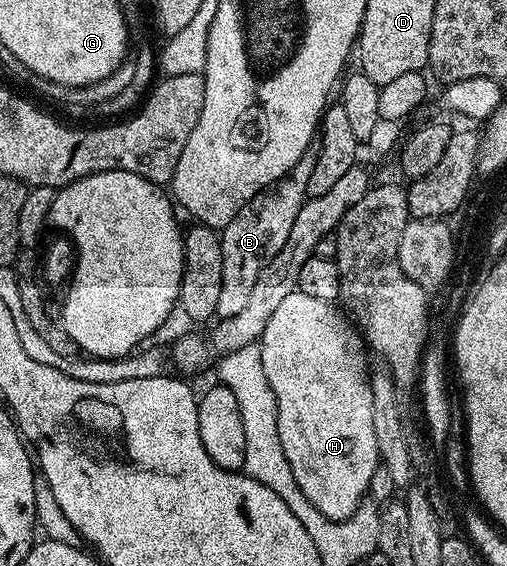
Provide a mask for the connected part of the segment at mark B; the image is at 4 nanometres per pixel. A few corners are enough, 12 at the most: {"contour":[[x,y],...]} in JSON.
{"contour":[[309,152],[220,232],[216,316],[239,314],[309,199]]}

